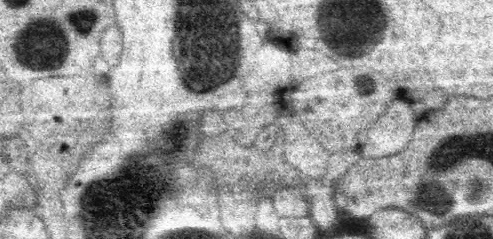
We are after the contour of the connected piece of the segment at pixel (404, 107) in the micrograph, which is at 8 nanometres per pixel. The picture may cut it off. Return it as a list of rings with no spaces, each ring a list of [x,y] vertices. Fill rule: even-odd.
[[[395,99],[388,105],[383,115],[375,121],[375,125],[369,129],[366,143],[359,148],[361,157],[387,157],[387,155],[393,156],[403,151],[409,145],[417,123],[419,123],[419,117],[411,109],[411,104],[403,99]]]

